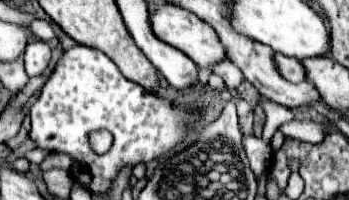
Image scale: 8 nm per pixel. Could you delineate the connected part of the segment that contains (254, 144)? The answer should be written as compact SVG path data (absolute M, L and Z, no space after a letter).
M244 136L244 150L246 150L246 156L250 158L250 166L256 178L260 178L268 170L268 164L272 158L272 146L264 138Z

